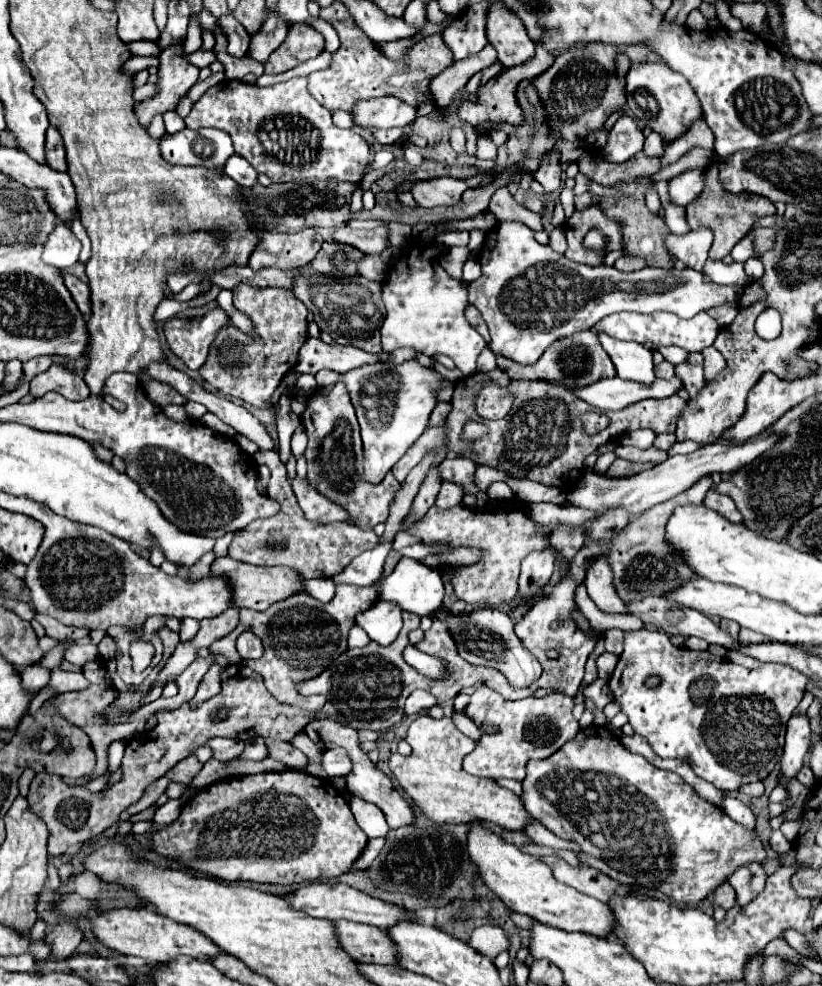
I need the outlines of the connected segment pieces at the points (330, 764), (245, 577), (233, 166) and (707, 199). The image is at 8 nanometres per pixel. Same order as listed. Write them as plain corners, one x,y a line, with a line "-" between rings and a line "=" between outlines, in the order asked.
345,749
323,751
323,765
325,765
325,771
329,773
329,777
347,775
353,769
353,763
349,761
349,755
345,753
=
229,555
213,561
211,569
217,571
217,573
227,573
229,575
229,581
233,581
233,599
235,599
237,607
249,607
249,609
255,609
255,611
265,611
273,603
283,601
285,597
289,597
293,593
305,591
303,577
301,577
301,573
295,573
295,569
255,567
255,565
235,561
=
234,153
229,157
229,161
227,161
227,165
225,165
225,173
233,179
233,181
237,181
239,185
253,185
255,181
257,181
257,171
241,157
=
711,163
705,169
705,187
701,191
701,195
691,201
687,207
687,223
691,229
697,229
701,225
707,225
715,231
715,239
709,251
709,257
715,261
721,261
725,255
731,253
731,249
753,229
753,225
765,217
765,215
775,215
777,209
775,205
759,195
749,195
749,193
741,193
741,195
733,195
727,193
721,185
719,185
719,165

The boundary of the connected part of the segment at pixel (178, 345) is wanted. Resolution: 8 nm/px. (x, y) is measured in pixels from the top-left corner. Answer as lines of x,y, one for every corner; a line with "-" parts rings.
209,309
209,313
187,319
173,317
165,321
165,341
167,347
193,371
199,371
207,361
209,349
221,331
229,325
229,313
225,309

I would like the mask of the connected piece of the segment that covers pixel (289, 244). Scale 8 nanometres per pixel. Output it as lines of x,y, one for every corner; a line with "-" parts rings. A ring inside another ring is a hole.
303,229
297,233
277,233
269,231
261,237
261,245
253,249
253,257
249,257
249,265
253,269
275,267
275,259
279,259
283,271
303,267
311,263
321,249
323,239
315,229

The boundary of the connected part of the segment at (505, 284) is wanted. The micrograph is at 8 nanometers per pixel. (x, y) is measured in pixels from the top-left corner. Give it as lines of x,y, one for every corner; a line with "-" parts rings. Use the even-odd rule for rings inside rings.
497,223
485,237
483,247
477,255
481,263
481,277
469,283
469,301
475,305
491,333
489,349
493,353
501,353
521,365
535,363
543,351
557,339
569,337
575,331
591,329
601,317
607,317
611,313
619,311
637,311
637,313
655,313
655,311
669,311
679,315
681,319
695,317
701,311
709,311
713,307
735,303
743,295
741,285
719,285
709,283
703,279
701,271
693,271
691,268
679,269
655,269
645,267
641,271
633,273
621,273
615,267
589,267
575,261
569,261
565,255
555,253
549,245
541,245
535,241
533,231
523,223

